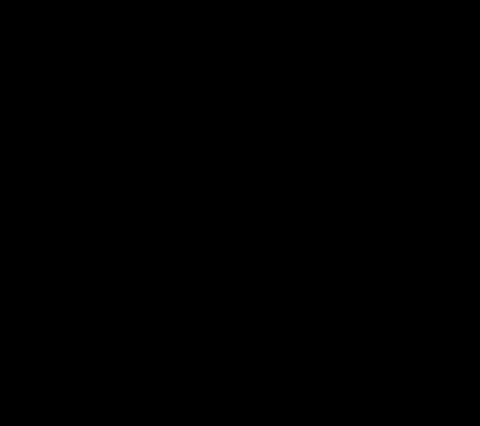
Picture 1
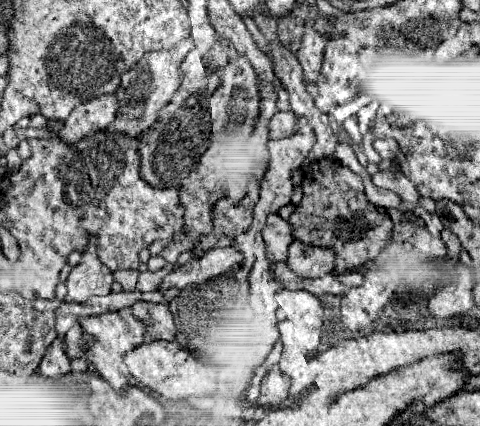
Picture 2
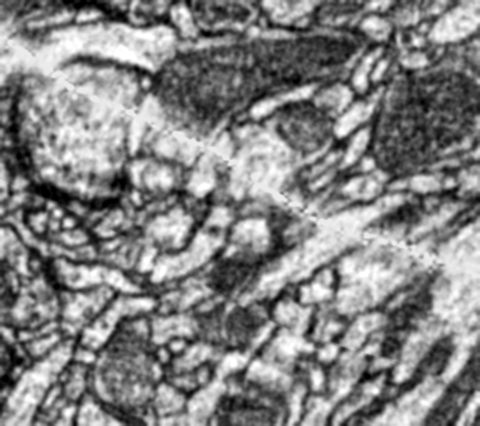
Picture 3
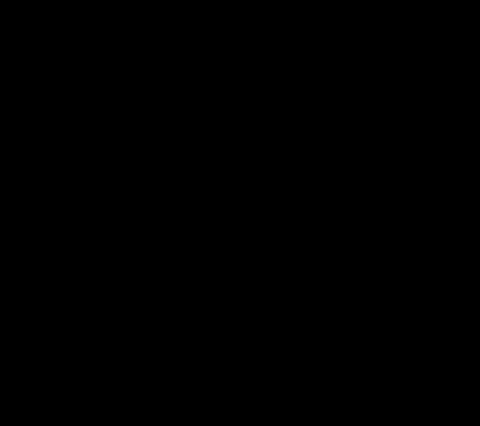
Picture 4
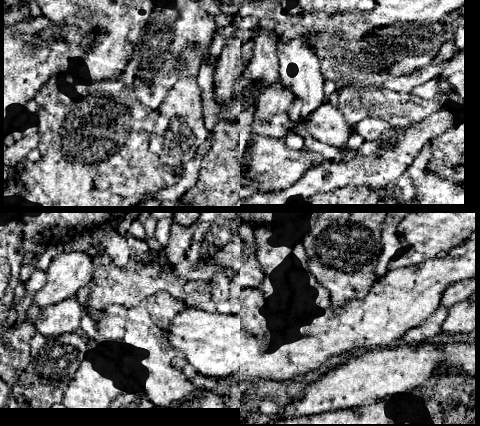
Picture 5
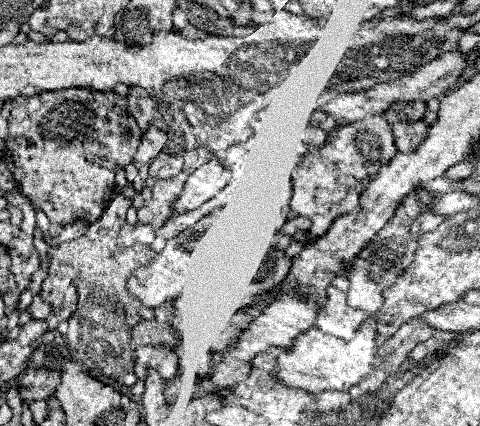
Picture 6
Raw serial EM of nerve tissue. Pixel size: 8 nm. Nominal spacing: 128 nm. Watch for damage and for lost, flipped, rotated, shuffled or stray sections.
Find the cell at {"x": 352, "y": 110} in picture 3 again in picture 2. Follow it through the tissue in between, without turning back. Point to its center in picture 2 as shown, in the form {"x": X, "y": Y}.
{"x": 284, "y": 124}

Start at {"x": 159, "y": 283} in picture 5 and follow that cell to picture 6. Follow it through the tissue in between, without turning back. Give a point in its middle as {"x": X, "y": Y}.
{"x": 90, "y": 256}

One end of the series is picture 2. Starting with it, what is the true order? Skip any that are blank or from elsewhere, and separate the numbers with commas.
2, 5, 6, 3

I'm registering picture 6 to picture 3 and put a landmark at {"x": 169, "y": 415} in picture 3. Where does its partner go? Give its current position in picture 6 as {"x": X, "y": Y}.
{"x": 148, "y": 388}

